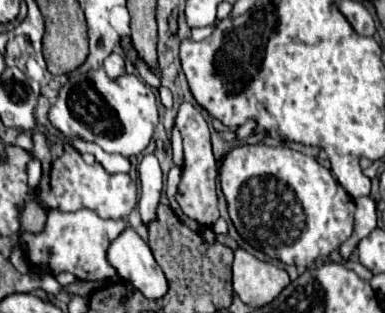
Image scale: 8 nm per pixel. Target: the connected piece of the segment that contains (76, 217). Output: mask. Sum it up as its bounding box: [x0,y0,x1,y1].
[17,209,125,281]

